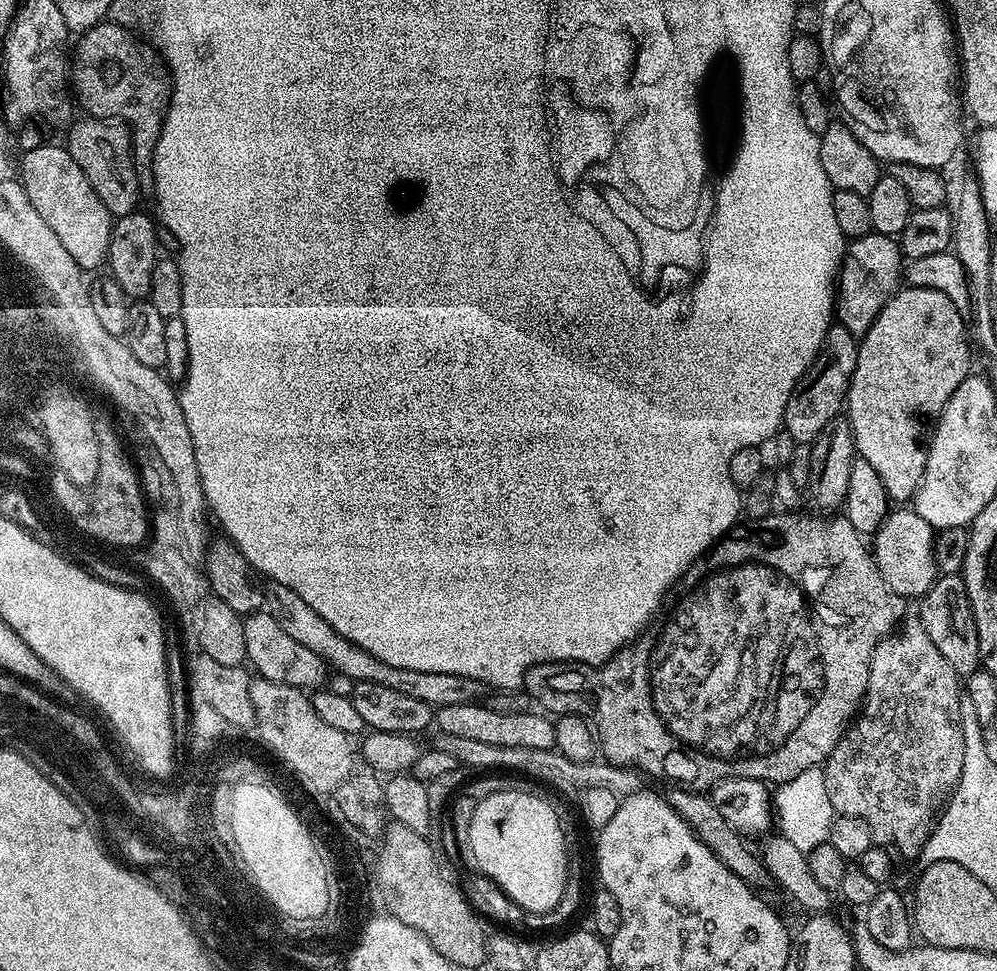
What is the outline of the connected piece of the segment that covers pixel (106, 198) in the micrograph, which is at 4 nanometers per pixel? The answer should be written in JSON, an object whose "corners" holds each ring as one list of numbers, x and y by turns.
{"corners":[[95,118,83,119,77,119,67,129,69,132,66,147,69,154,74,158,74,162,78,162,82,174,86,174,94,194,98,194,109,216,115,218,137,211,140,180,136,177,138,165,132,158,131,132,119,122]]}

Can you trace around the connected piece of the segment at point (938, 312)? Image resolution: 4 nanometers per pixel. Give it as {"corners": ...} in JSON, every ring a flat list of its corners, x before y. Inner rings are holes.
{"corners":[[901,287,886,302,886,306,882,306,882,310,878,314,878,318,874,318,874,326,870,326,870,330,859,341,856,350,856,365,854,366,854,374,848,383,848,394,846,397,846,419,849,428,852,429,852,440,856,444,856,451,859,459,870,462,870,466,874,466,874,470,878,473,878,478,882,478,882,486,888,491,889,501,908,502,915,497,918,486,922,480,924,466,926,464,926,454,928,453,928,439,930,436,929,425,924,423,931,421,940,415,940,411,946,406,946,402,950,398,950,394,954,394,954,390,958,390,958,386,962,386,962,382,973,371,972,356,968,353,970,349,970,336,966,331,965,317,954,306,954,302,950,302,950,298,946,298,946,294,942,294,938,288,910,288]]}

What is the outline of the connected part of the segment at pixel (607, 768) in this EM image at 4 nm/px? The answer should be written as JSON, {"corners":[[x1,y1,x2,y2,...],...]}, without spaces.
{"corners":[[502,747,502,768,515,770,517,773,538,780,553,789,558,788,556,790,560,792,572,789,583,792,599,786,602,790,611,790,616,797,624,799,636,792,643,791,644,788,643,777,636,769,620,768,602,760,580,764,563,758,555,749,534,750,532,747]]}

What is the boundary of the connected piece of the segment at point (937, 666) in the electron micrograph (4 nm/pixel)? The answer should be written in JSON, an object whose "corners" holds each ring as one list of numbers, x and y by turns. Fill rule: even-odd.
{"corners":[[919,621,908,623,903,623,876,644,870,658,862,711,849,723,843,738,822,767,833,813,862,818,862,822,870,826,877,845,891,846,897,853,900,851,904,856,916,858,928,840,928,827,942,801,952,792,962,774,963,732,959,718,962,680,950,662,935,649]]}

